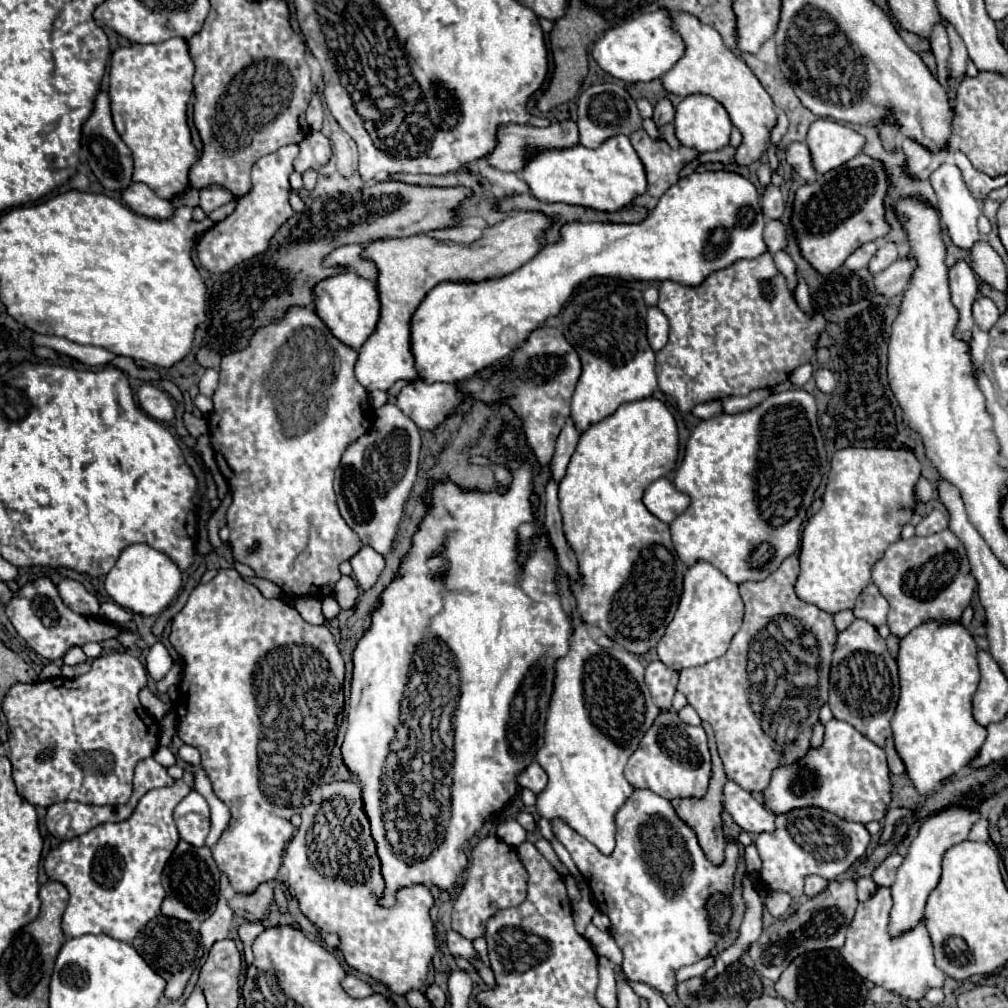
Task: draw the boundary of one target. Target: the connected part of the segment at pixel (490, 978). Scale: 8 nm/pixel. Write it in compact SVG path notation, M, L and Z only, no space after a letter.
M479 957L471 959L471 963L473 963L473 965L479 969L479 975L481 975L481 979L487 983L487 987L497 987L497 981L495 981L493 971L491 971L489 967L485 967L485 965L481 963L481 959L479 959Z

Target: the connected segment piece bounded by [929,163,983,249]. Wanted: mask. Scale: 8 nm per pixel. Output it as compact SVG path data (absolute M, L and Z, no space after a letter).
M941 165L933 175L931 175L931 185L937 193L937 201L939 201L939 213L941 213L941 221L947 225L949 229L949 237L951 241L959 247L959 249L971 249L971 245L975 245L975 241L981 241L981 233L977 231L977 217L979 217L979 203L977 199L971 195L971 191L965 187L961 171L955 165Z

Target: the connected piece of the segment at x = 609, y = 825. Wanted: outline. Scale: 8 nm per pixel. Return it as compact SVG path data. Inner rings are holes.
M579 623L573 629L569 653L557 661L557 679L549 705L545 745L535 755L537 763L549 775L545 791L537 795L537 813L545 819L561 817L605 855L611 853L615 847L613 815L633 791L623 775L623 767L659 713L659 707L653 703L649 689L643 683L643 671L643 665L633 653L627 653L627 649L623 649L621 645L615 645L613 649L599 647L591 639L587 625ZM605 731L617 731L617 741Z

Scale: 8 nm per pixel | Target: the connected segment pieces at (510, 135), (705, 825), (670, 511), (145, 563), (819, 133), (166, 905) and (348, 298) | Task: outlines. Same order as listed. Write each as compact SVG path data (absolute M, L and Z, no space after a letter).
M561 121L561 123L553 123L545 129L539 127L529 127L529 125L503 125L499 129L497 135L499 143L495 147L495 151L487 157L487 163L491 163L493 167L501 169L501 171L511 171L517 173L521 171L537 153L549 151L549 149L569 149L579 145L579 131L575 121Z
M703 723L703 729L707 731L707 737L709 737L709 751L711 751L711 785L707 787L707 793L703 797L683 797L683 799L675 799L671 801L673 809L677 811L677 815L697 833L697 839L699 839L699 845L703 847L707 859L711 863L721 863L723 861L723 847L725 847L725 841L723 841L723 823L721 823L721 795L723 795L723 785L727 783L727 775L723 771L723 765L721 765L721 759L719 759L719 753L717 753L717 745L715 745L715 733L711 729L711 725Z
M661 477L647 487L643 503L657 519L661 519L663 523L671 523L689 507L691 499L685 493L677 491L669 479Z
M135 543L123 549L117 563L105 577L105 591L109 597L115 599L121 607L127 607L129 611L137 615L157 615L161 613L177 595L181 587L181 569L167 557L167 553L159 553L157 549L151 549L149 545Z
M817 119L811 125L805 143L811 149L817 173L823 175L859 155L863 149L863 135L833 119Z
M179 841L173 851L169 863L163 871L163 887L165 901L161 905L161 913L167 917L175 917L181 921L205 921L213 911L219 895L219 869L207 847L193 847L185 841Z
M339 273L339 277L327 277L327 281L319 281L319 285L315 285L313 309L333 335L355 351L361 349L379 321L379 297L375 285L373 281L365 281L355 273Z

